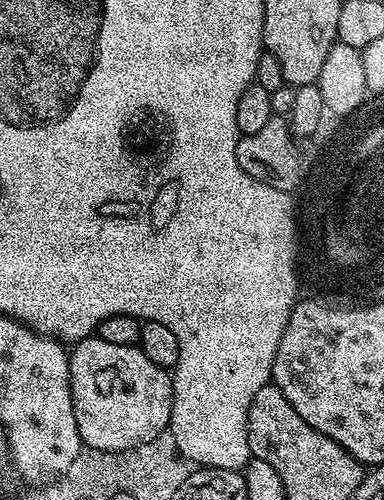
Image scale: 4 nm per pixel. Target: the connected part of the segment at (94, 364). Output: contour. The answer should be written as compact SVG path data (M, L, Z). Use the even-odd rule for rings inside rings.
M96 335L83 337L69 350L70 390L76 427L83 446L104 452L136 450L167 432L174 406L174 383L171 374L156 367L137 345L104 343Z

